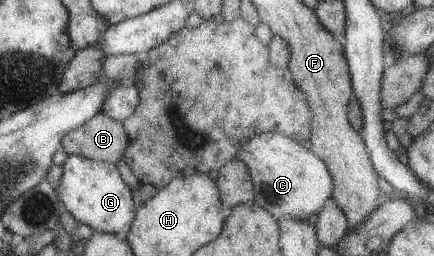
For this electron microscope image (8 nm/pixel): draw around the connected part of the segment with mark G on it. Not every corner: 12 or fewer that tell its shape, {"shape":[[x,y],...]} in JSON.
{"shape":[[68,155],[62,210],[97,232],[127,233],[132,191],[114,163]]}

